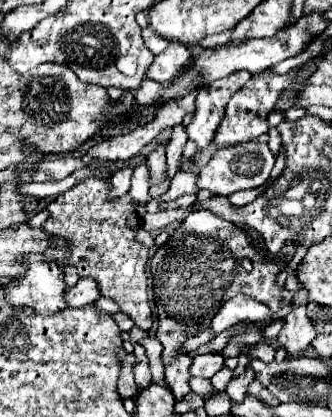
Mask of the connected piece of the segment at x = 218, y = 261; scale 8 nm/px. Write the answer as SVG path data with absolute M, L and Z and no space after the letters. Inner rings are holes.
M192 211L168 237L166 245L152 255L150 271L154 277L154 299L158 309L156 337L164 347L162 359L166 367L166 381L170 383L176 399L182 399L190 391L188 369L192 365L192 357L182 353L180 347L186 339L196 337L210 327L224 301L240 293L254 295L256 301L266 303L266 307L274 313L292 303L292 293L286 287L278 287L276 279L286 269L286 263L296 255L296 245L286 243L280 255L282 257L254 247L252 237L244 229L224 223L224 219L216 219L210 211ZM246 257L254 263L252 273L242 267L242 259Z

